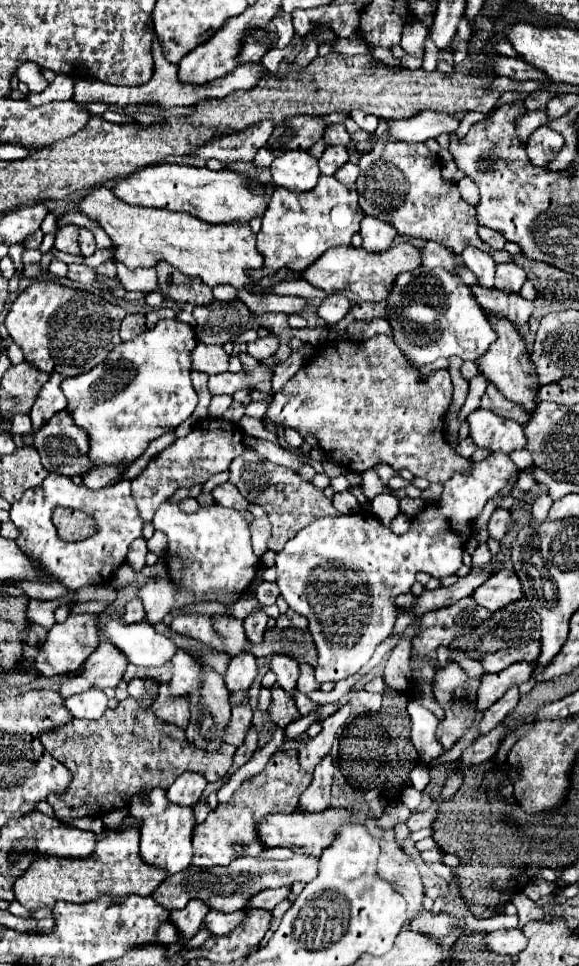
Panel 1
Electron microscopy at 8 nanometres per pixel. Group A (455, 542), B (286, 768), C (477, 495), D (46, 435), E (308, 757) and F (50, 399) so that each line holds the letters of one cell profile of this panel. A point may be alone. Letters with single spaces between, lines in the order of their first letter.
A C
B
D
E
F

